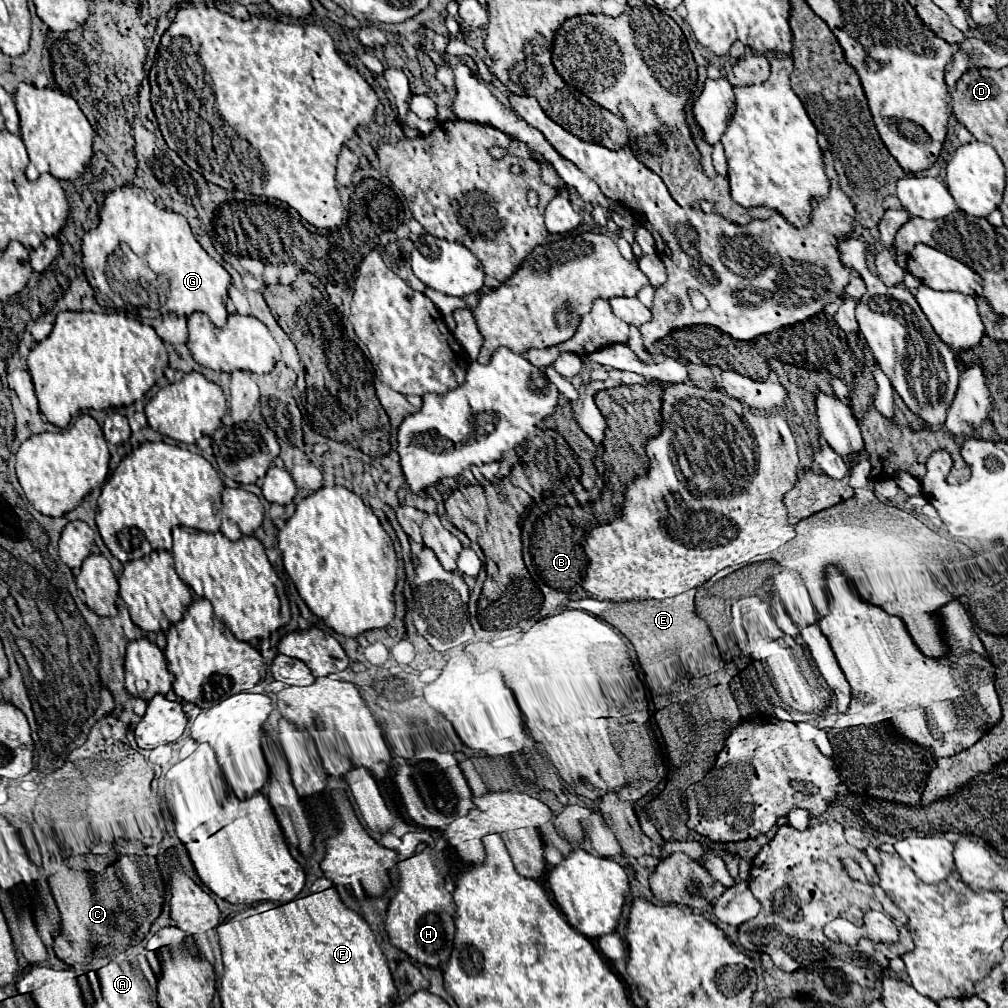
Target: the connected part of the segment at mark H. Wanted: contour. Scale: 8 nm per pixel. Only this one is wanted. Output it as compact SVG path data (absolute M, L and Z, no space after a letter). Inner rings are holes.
M420 852L398 862L400 881L396 896L390 900L386 916L386 932L390 942L404 950L410 958L432 968L444 968L452 952L454 912L456 904L444 886L444 878L436 870L430 854Z

